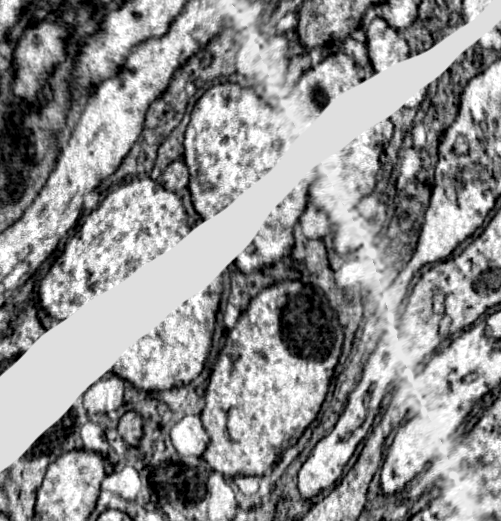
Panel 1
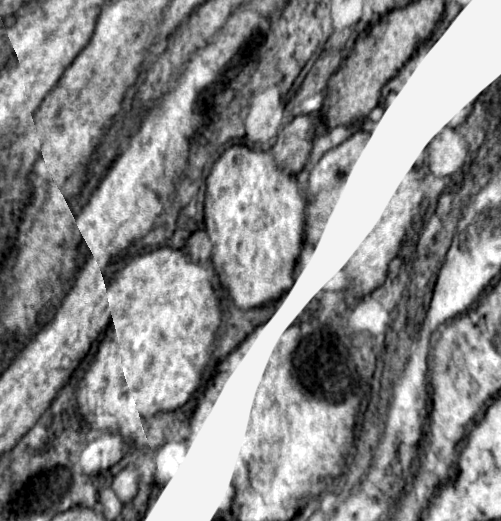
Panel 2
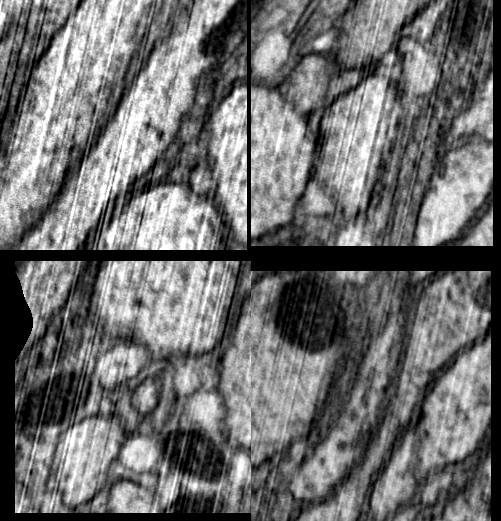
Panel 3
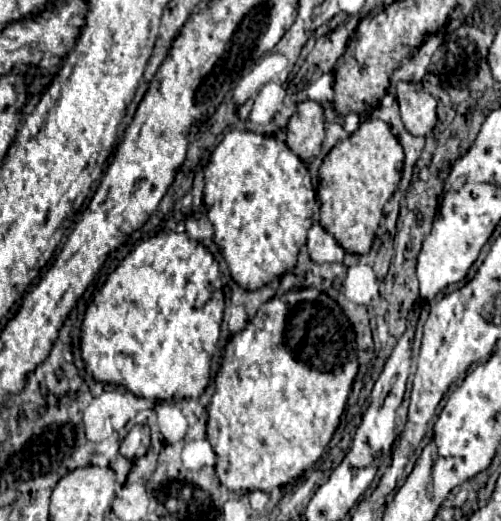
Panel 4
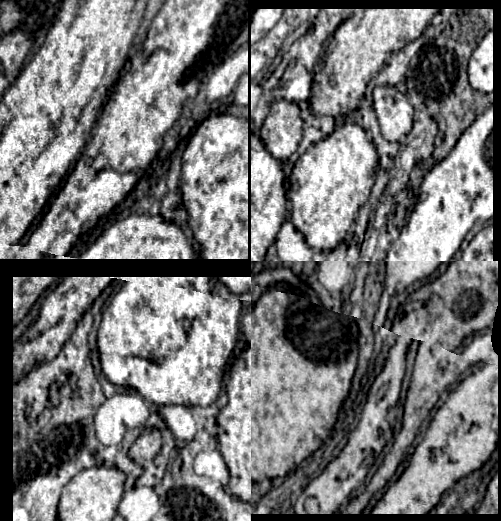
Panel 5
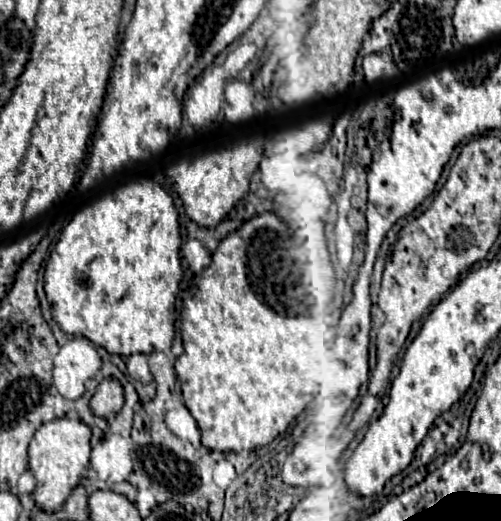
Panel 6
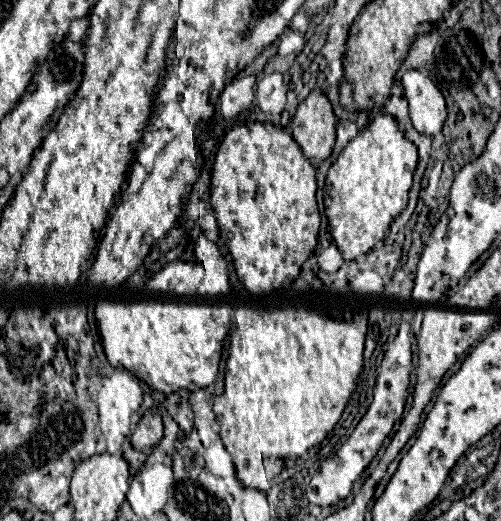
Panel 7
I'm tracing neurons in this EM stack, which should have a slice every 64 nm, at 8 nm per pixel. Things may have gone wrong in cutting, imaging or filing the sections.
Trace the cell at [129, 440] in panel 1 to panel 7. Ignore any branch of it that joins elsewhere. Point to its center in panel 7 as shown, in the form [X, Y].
[149, 430]

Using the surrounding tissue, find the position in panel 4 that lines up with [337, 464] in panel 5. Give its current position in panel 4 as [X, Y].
[348, 469]

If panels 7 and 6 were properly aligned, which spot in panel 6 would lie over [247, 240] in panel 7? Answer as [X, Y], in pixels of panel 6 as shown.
[194, 170]

